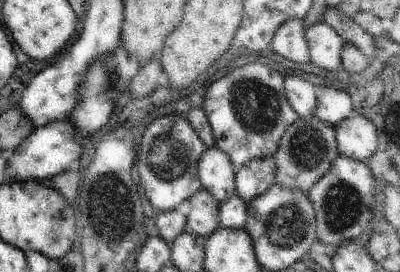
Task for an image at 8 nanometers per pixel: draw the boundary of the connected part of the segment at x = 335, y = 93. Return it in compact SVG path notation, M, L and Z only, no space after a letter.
M318 88L318 104L316 106L316 116L326 122L336 126L340 120L348 118L354 114L352 108L352 98L348 91L342 88Z

